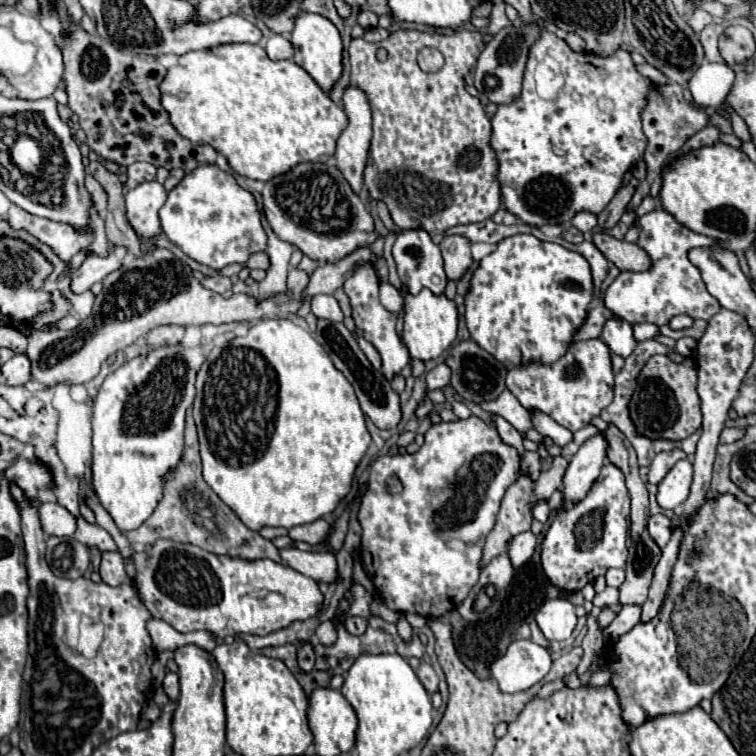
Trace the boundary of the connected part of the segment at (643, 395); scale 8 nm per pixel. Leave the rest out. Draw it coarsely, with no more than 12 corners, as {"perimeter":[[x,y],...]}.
{"perimeter":[[653,355],[629,417],[647,439],[701,427],[693,359]]}

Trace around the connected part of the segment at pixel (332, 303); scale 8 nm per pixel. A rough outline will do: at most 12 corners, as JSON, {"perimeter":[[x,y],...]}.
{"perimeter":[[315,295],[311,311],[321,319],[343,321],[333,295]]}

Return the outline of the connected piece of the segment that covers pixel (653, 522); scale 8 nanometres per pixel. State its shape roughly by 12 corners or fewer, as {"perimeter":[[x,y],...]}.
{"perimeter":[[665,515],[649,517],[649,535],[663,549],[673,535]]}

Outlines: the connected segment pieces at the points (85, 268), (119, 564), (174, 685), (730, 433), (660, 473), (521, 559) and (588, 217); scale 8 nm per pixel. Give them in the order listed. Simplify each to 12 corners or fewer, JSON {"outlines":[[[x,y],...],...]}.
{"outlines":[[[109,245],[109,255],[89,255],[75,271],[71,287],[87,291],[117,271],[127,247]],[[101,553],[99,573],[107,585],[127,581],[119,553]],[[177,673],[165,675],[163,689],[169,701],[179,699]],[[725,427],[720,435],[720,443],[733,443],[745,434],[742,428]],[[683,451],[659,453],[651,467],[647,481],[659,485],[669,469],[685,459]],[[519,533],[509,547],[515,567],[527,563],[535,551],[537,537]],[[577,213],[571,223],[583,233],[597,227],[593,213]]]}

